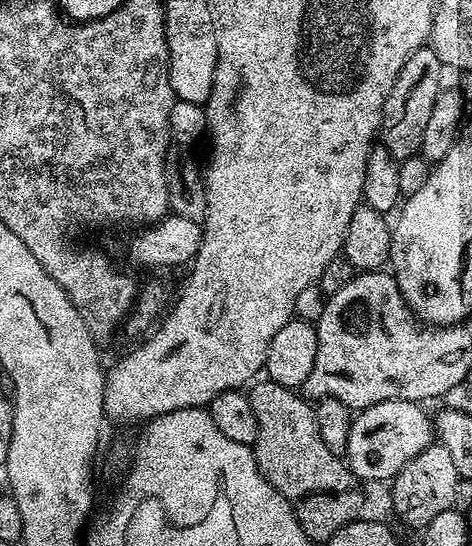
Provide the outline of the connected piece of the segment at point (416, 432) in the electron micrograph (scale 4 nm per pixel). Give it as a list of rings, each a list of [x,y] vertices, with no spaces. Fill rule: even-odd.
[[[385,399],[385,403],[373,403],[373,407],[358,410],[351,419],[345,454],[351,476],[358,477],[363,483],[367,483],[367,481],[390,482],[401,471],[401,467],[405,467],[405,463],[409,463],[409,459],[417,459],[417,455],[421,455],[421,451],[436,444],[435,426],[429,413],[427,417],[427,413],[423,409],[426,408],[417,401]]]

